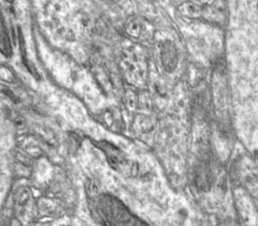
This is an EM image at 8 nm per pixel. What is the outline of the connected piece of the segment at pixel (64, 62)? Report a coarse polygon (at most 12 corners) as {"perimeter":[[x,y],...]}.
{"perimeter":[[33,26],[37,54],[51,79],[93,116],[131,136],[123,101],[104,93],[88,65],[51,47]]}

